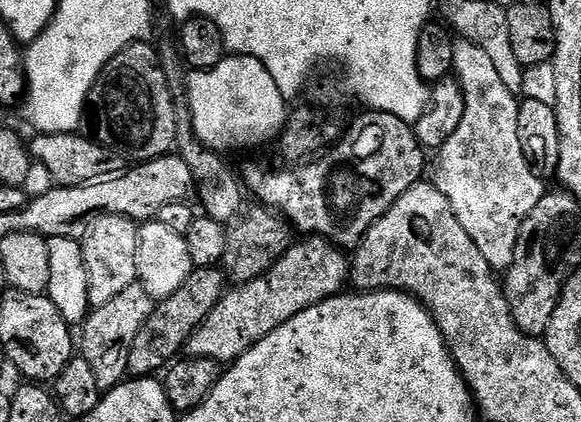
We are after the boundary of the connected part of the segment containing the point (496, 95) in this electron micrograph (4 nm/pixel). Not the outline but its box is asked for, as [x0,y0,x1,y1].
[435,39,547,274]

